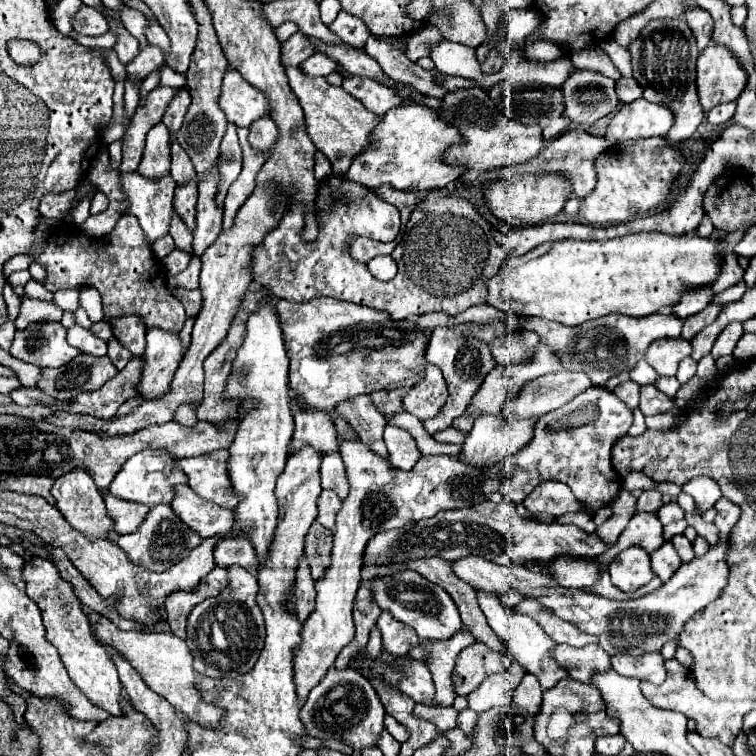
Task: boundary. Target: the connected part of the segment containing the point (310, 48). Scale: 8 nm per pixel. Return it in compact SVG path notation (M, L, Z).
M296 32L286 40L286 46L282 46L282 50L286 50L286 62L294 62L294 66L298 66L316 52L316 46L310 36Z

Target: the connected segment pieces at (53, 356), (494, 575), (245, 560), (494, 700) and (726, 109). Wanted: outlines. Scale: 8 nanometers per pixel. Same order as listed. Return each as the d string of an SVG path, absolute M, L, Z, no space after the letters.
M34 322L18 330L10 354L38 368L58 368L80 354L66 342L66 328L60 322Z
M720 498L716 504L716 518L714 524L720 530L720 542L716 548L710 548L704 556L694 558L688 564L682 564L668 582L664 582L656 592L646 594L638 600L610 600L602 598L598 594L582 594L582 590L562 590L562 586L554 586L550 578L544 574L536 574L526 570L524 566L498 566L494 562L486 562L484 558L460 558L458 562L452 562L454 574L474 586L476 590L482 590L486 594L504 596L508 590L518 590L526 598L538 600L544 608L552 610L558 618L568 620L576 624L586 634L594 634L600 640L600 646L608 656L616 654L630 654L630 656L642 656L646 652L660 652L666 642L678 640L678 636L684 632L686 622L690 616L694 616L698 610L708 606L720 590L726 586L728 578L728 566L726 566L726 546L730 538L732 526L740 518L740 506L730 502L728 498Z
M230 536L222 538L214 546L214 560L220 566L232 566L238 564L246 568L252 574L258 574L258 562L254 562L254 548L250 546L250 540L244 536Z
M512 662L510 670L486 678L486 682L482 682L482 686L478 686L474 692L470 692L468 706L476 712L486 712L494 706L506 706L524 674L526 672L522 670L522 666L518 666L518 662Z
M728 102L728 104L716 106L714 110L710 110L710 112L706 114L706 118L708 118L710 124L720 126L720 124L726 124L726 122L734 116L734 110L736 110L736 102Z

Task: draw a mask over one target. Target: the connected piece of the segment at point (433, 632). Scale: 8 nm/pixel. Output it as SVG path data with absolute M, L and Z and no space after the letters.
M400 570L400 572L394 572L392 576L378 576L368 582L374 594L374 602L382 610L390 612L398 622L414 628L418 638L442 640L462 628L458 608L450 598L450 594L446 594L446 590L440 588L438 584L422 578L422 574L418 574L416 570Z

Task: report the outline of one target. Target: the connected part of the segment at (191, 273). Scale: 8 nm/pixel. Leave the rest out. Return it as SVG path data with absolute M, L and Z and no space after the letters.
M192 258L184 272L166 278L166 286L170 292L174 288L198 288L198 276L200 276L200 260Z

